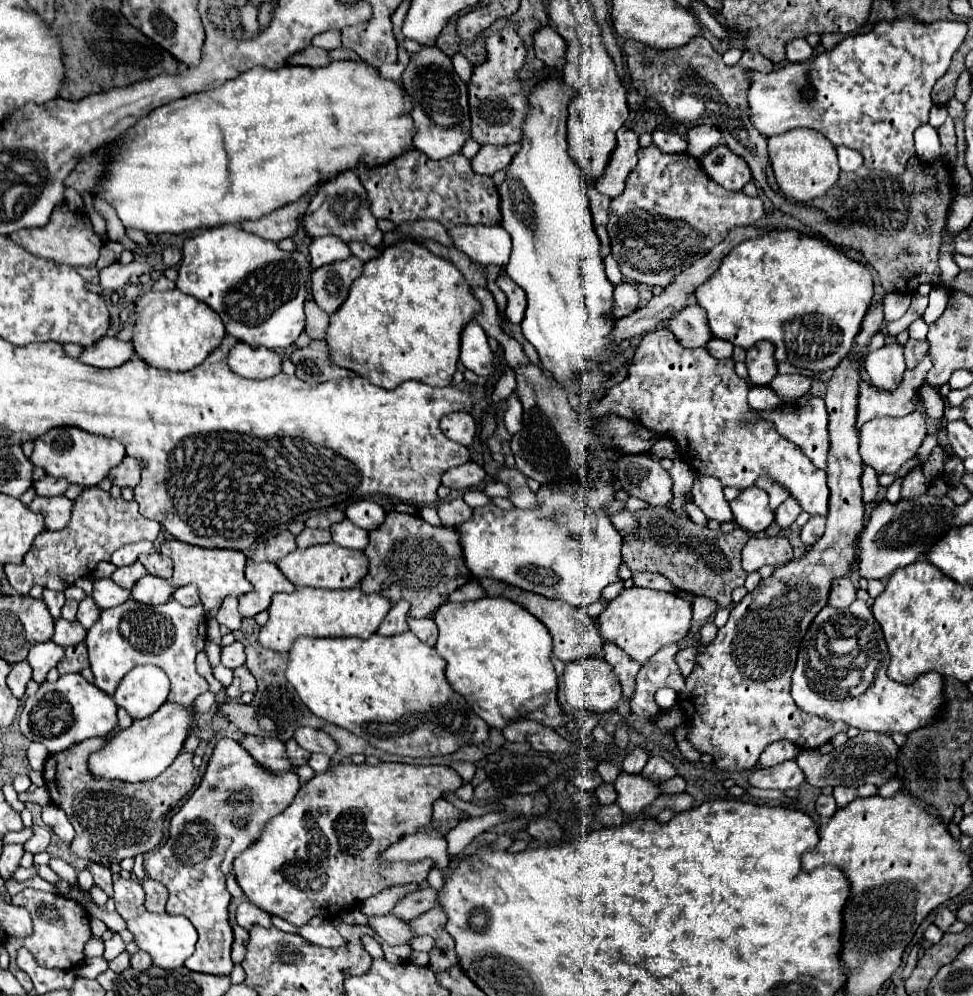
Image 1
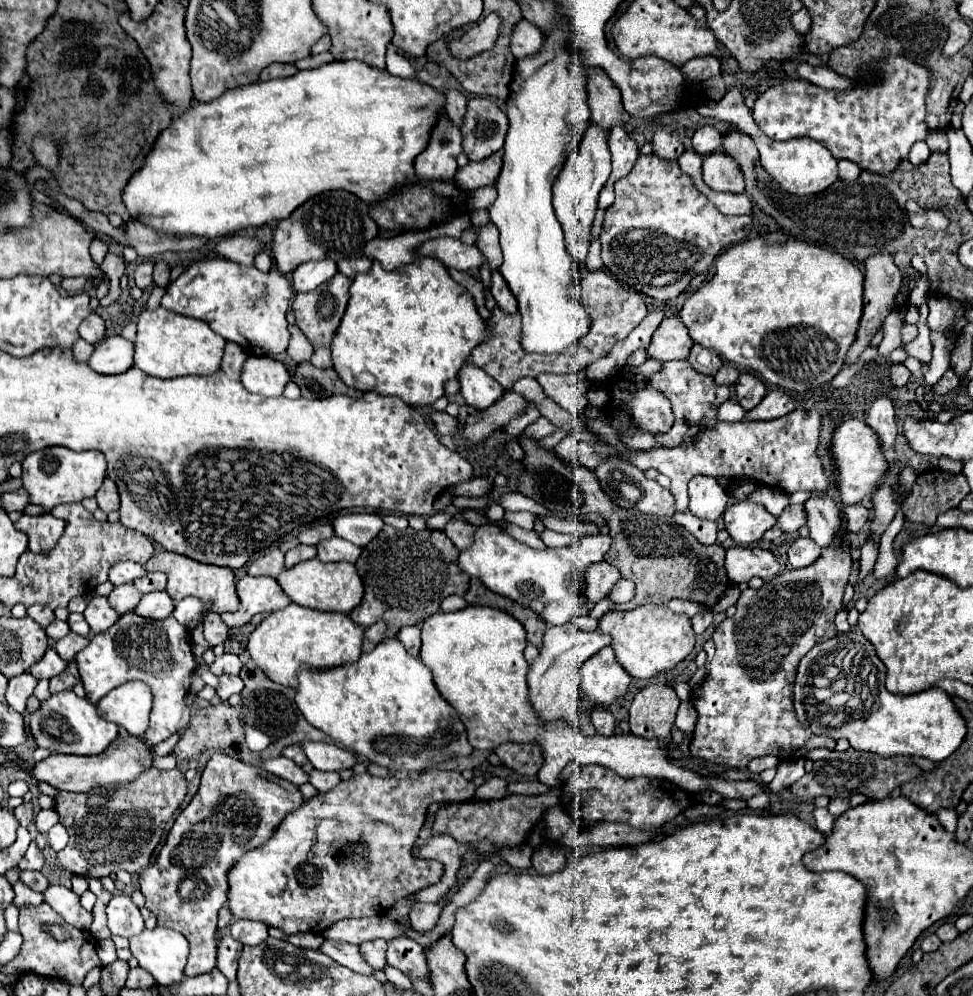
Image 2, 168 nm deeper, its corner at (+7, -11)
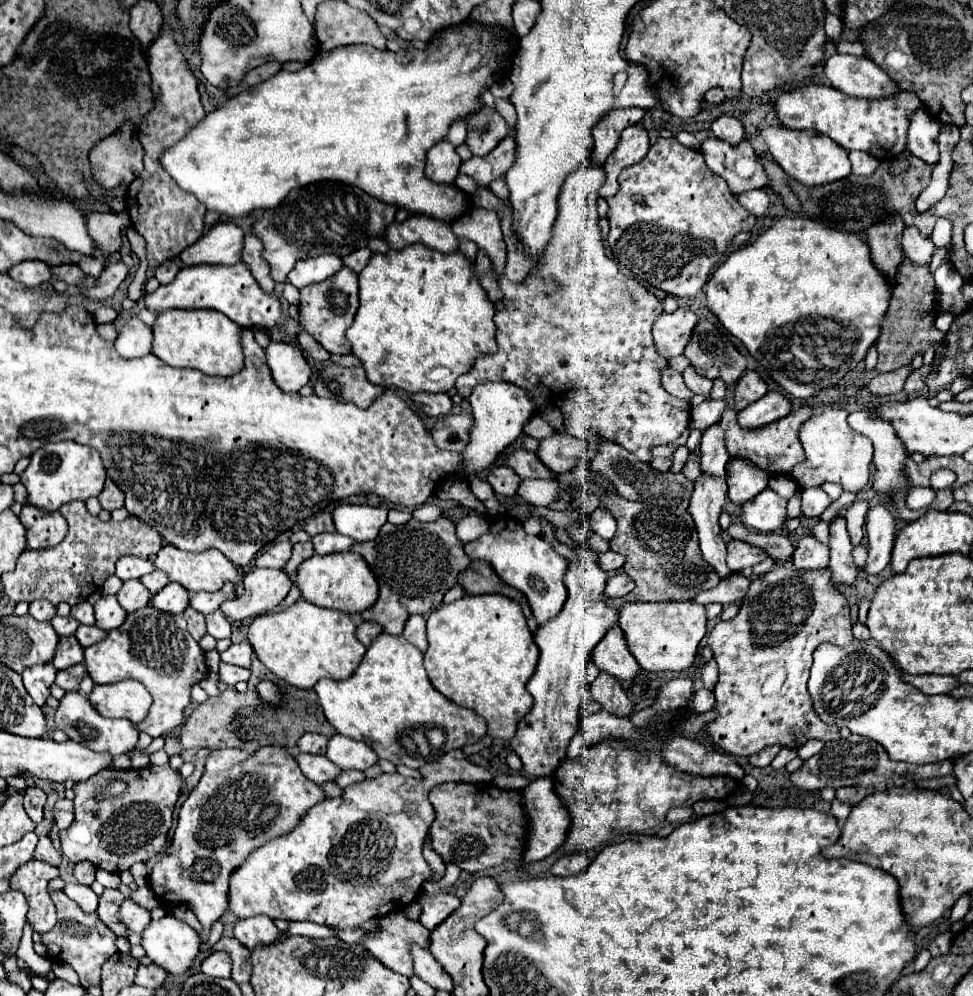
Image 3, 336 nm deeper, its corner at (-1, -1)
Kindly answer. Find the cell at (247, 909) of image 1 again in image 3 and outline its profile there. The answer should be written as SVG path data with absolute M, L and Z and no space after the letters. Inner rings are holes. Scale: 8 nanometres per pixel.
M255 915L249 919L239 919L235 923L235 937L249 949L257 945L265 945L275 941L279 935L279 929L267 915Z

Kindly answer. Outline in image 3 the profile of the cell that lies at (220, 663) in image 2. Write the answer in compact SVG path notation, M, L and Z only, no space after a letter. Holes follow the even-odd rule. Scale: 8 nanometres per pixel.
M241 641L241 643L233 643L227 651L223 651L221 661L231 663L231 665L239 665L239 667L249 667L251 655L253 655L253 647L247 641Z

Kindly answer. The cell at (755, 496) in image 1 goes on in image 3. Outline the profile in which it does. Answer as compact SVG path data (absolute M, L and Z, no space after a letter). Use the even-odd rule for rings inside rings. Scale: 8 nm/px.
M765 489L749 503L741 505L739 521L757 531L775 531L785 521L785 505L787 501L781 499L775 491Z

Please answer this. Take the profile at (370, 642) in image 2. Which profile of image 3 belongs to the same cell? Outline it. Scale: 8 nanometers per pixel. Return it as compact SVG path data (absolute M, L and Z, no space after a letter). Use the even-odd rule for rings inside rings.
M361 621L359 627L357 627L357 639L359 639L365 647L369 647L371 641L373 641L381 631L383 631L383 627L381 627L379 623L373 623L373 621Z

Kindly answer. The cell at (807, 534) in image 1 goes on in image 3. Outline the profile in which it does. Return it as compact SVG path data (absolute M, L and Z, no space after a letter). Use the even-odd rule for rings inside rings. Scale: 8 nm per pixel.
M811 535L801 537L793 551L793 563L797 569L823 569L829 565L829 547Z

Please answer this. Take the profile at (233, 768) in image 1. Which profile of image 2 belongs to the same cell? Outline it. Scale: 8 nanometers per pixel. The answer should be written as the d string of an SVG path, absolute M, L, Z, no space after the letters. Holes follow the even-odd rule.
M215 753L207 761L207 767L201 775L199 791L195 793L191 803L181 811L175 825L171 827L167 841L159 851L159 857L155 859L155 865L151 869L145 869L139 877L141 893L147 899L145 907L155 913L157 923L161 927L179 931L191 945L189 961L185 967L187 977L209 973L211 969L215 969L217 913L227 901L227 871L233 867L235 861L239 861L243 853L261 847L281 825L287 813L291 813L301 805L303 805L303 795L289 781L283 781L279 777L275 777L275 781L269 781L267 771L243 763L225 753Z

